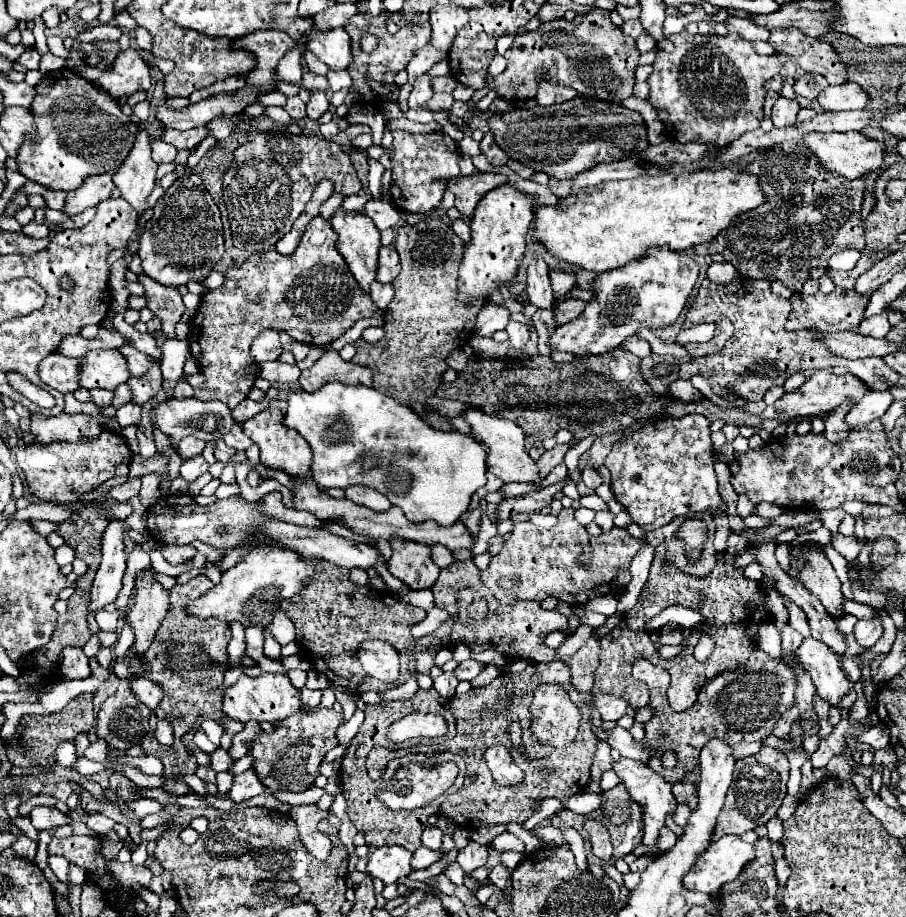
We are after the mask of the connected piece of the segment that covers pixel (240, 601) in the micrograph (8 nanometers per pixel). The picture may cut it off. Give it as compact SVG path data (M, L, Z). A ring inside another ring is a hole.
M259 546L251 550L237 566L223 572L221 584L209 590L205 596L193 600L187 612L197 618L219 618L227 624L235 620L243 626L265 626L271 622L281 600L301 594L301 590L307 586L307 580L317 572L315 564L317 560L303 560L293 550L283 550L279 546Z

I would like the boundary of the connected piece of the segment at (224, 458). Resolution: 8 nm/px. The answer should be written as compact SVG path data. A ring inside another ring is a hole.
M217 440L217 444L215 444L215 458L217 458L219 462L229 464L235 454L237 454L237 450L233 450L231 446L227 446L223 440Z

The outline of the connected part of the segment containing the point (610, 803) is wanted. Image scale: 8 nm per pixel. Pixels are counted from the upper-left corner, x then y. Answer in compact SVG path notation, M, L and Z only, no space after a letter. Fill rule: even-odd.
M617 784L613 790L603 792L603 804L599 810L603 810L597 814L601 822L625 824L625 830L621 832L621 844L627 842L627 854L633 848L637 848L643 834L643 826L641 826L643 812L637 806L637 802L633 802L633 798L629 796L623 784Z

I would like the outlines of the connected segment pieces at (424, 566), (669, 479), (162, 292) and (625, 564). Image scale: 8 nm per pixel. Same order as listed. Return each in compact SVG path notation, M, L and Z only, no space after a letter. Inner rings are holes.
M401 538L389 540L393 556L389 560L389 572L405 582L413 590L431 588L439 576L439 568L431 562L431 550L419 542L401 542Z
M689 414L683 418L667 418L639 428L613 444L613 450L605 458L605 466L611 472L615 500L625 506L633 522L645 532L657 530L679 516L717 510L718 541L714 541L714 546L716 551L724 551L731 528L727 514L721 512L721 494L713 470L713 444L709 436L711 430L705 416Z
M139 274L137 276L139 282L143 284L145 288L145 300L147 300L147 308L151 312L155 312L157 318L161 318L163 322L163 332L169 336L169 338L175 338L175 324L179 322L183 310L185 310L185 304L181 300L181 294L177 288L167 288L167 286L161 286L159 282L153 282L149 276L145 274Z
M563 508L559 512L557 526L549 530L541 530L529 522L517 522L501 552L493 556L489 568L481 572L481 580L493 594L499 594L501 598L505 590L511 590L515 594L513 600L541 602L547 596L555 596L571 606L579 606L601 594L623 594L631 580L629 564L637 550L639 544L629 536L627 530L613 528L609 534L591 536L585 526L575 520L573 508ZM583 554L591 556L587 564L579 564ZM501 578L511 578L515 586L503 588Z

